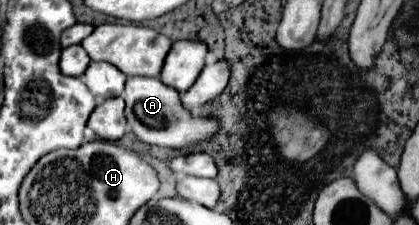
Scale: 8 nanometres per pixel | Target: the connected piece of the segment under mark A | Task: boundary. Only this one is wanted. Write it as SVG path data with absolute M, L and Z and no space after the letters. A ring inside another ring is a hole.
M131 76L125 82L125 118L131 126L131 132L145 144L163 146L163 148L189 148L199 146L203 142L213 140L219 130L221 122L215 116L193 116L179 100L179 92L175 88L165 86L159 78L147 76Z

